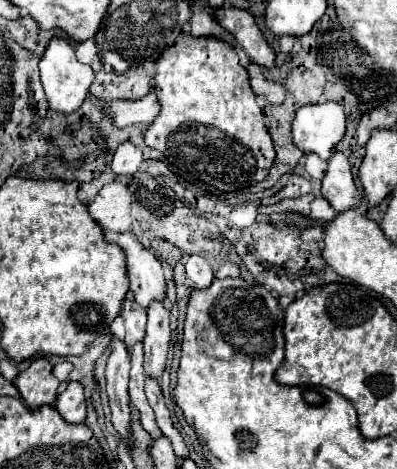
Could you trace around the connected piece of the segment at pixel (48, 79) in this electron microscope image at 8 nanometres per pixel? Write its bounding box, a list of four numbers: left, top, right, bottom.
[40,37,94,113]

